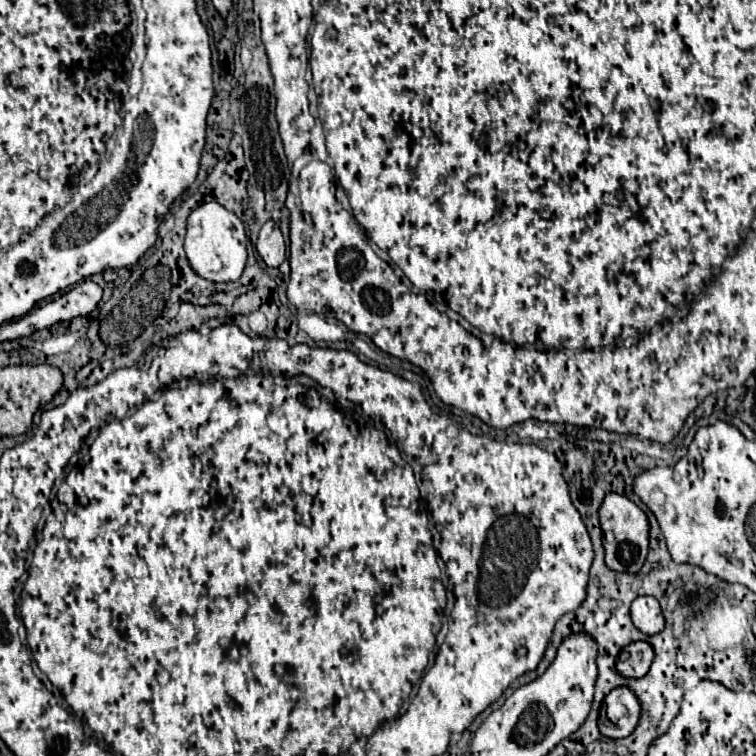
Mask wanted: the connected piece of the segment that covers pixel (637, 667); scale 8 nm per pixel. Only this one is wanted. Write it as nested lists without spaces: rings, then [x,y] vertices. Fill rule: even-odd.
[[[632,642],[630,646],[624,648],[628,652],[628,658],[624,660],[618,660],[616,662],[616,670],[622,674],[622,676],[630,676],[630,678],[642,678],[652,662],[654,662],[654,648],[648,644],[648,642]]]

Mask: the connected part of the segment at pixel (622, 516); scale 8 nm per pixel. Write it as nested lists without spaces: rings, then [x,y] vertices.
[[[610,492],[606,494],[600,506],[600,526],[602,530],[614,534],[614,542],[604,542],[606,566],[616,572],[638,572],[648,554],[648,536],[650,536],[648,516],[630,498]]]

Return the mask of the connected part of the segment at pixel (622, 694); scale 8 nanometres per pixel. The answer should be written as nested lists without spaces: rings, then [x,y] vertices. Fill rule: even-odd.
[[[628,686],[614,688],[606,698],[606,726],[610,730],[604,730],[604,714],[600,714],[598,728],[608,738],[626,738],[634,732],[640,720],[640,700]]]

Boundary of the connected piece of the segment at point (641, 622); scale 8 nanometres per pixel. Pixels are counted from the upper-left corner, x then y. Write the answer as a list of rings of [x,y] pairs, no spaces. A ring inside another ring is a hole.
[[[638,596],[632,602],[632,622],[644,634],[658,634],[664,630],[664,616],[654,596]]]

